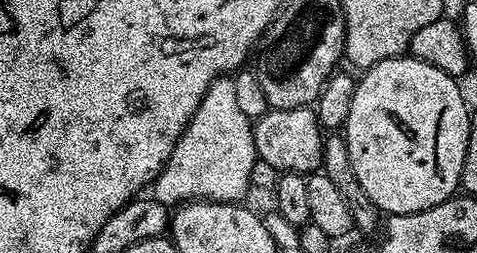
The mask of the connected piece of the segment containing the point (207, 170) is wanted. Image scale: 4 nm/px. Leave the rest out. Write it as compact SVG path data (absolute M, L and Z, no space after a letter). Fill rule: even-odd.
M228 75L217 77L206 91L202 103L198 103L198 111L194 111L190 123L184 128L183 135L176 140L176 146L170 159L162 167L162 171L157 175L155 181L152 182L151 196L158 203L169 207L176 207L190 201L243 202L244 196L253 188L251 172L258 160L252 134L253 124L253 118L242 115L241 109L238 108L232 77Z

